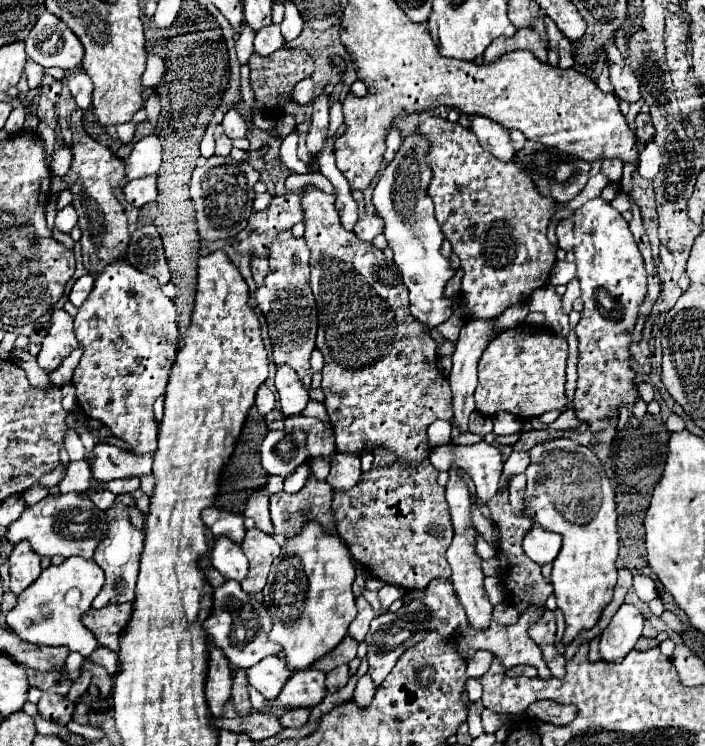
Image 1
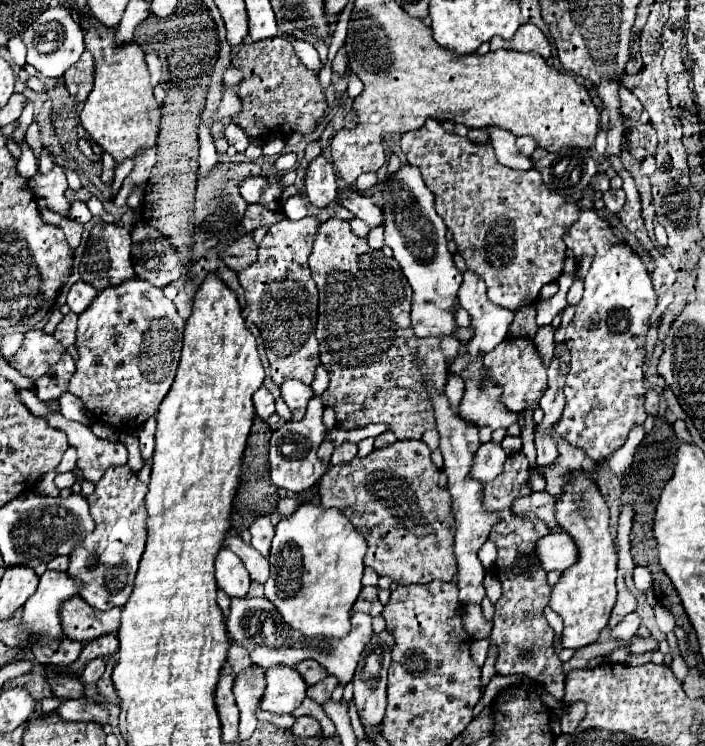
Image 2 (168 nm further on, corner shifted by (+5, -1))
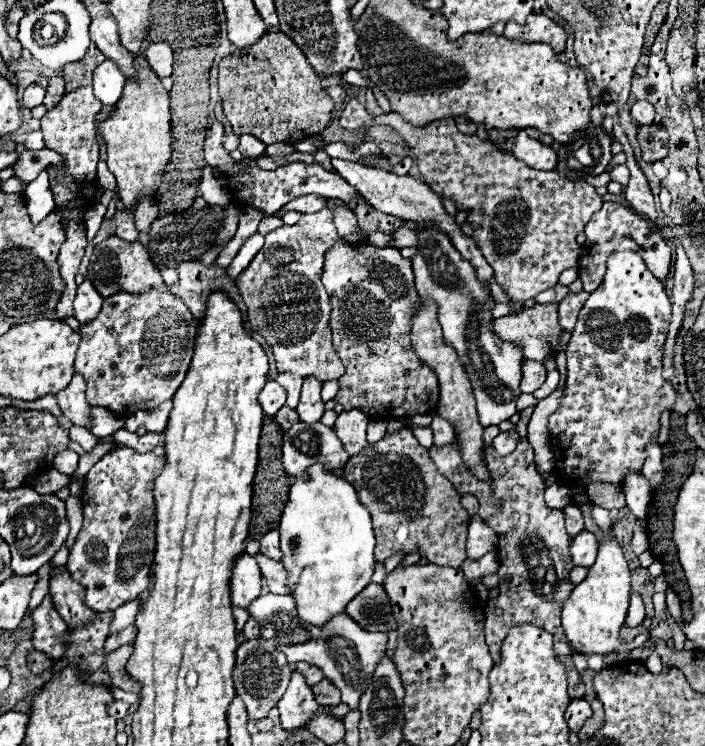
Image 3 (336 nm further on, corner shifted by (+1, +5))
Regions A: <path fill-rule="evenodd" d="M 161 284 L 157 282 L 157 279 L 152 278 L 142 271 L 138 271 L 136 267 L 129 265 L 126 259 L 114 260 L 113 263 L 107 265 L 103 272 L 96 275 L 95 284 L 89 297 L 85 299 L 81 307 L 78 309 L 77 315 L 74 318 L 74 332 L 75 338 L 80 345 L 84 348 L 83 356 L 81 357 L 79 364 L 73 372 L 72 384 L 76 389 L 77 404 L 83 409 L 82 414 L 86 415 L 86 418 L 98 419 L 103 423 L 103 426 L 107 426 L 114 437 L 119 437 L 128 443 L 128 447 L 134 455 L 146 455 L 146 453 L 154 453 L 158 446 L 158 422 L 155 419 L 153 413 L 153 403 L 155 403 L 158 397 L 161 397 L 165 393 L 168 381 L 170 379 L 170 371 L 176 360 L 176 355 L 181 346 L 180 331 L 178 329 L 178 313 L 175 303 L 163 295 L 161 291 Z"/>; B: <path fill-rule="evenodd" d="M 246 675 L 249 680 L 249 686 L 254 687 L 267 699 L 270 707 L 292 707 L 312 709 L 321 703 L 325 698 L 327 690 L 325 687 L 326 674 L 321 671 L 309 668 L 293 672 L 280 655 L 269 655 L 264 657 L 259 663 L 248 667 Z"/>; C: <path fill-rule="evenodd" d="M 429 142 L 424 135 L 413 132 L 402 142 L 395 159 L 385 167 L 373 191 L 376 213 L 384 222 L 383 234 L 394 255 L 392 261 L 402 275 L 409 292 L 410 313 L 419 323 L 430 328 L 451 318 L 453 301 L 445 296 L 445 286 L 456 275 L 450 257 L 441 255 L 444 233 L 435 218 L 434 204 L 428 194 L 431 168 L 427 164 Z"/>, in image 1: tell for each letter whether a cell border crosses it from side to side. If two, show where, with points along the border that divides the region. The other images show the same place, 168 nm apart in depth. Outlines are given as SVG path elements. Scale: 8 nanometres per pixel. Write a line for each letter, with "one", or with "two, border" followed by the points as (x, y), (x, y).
A: one
B: two, border (294, 672), (284, 682), (278, 695), (268, 700)
C: one

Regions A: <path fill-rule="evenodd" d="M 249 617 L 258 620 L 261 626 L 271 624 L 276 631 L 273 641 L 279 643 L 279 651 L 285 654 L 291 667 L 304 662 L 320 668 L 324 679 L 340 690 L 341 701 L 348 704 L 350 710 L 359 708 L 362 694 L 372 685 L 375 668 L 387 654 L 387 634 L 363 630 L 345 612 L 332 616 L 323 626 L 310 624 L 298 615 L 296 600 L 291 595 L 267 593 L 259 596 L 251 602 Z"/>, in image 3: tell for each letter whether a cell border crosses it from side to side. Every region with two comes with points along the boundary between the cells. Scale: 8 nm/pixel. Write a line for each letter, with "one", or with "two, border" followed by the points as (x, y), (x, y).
A: one

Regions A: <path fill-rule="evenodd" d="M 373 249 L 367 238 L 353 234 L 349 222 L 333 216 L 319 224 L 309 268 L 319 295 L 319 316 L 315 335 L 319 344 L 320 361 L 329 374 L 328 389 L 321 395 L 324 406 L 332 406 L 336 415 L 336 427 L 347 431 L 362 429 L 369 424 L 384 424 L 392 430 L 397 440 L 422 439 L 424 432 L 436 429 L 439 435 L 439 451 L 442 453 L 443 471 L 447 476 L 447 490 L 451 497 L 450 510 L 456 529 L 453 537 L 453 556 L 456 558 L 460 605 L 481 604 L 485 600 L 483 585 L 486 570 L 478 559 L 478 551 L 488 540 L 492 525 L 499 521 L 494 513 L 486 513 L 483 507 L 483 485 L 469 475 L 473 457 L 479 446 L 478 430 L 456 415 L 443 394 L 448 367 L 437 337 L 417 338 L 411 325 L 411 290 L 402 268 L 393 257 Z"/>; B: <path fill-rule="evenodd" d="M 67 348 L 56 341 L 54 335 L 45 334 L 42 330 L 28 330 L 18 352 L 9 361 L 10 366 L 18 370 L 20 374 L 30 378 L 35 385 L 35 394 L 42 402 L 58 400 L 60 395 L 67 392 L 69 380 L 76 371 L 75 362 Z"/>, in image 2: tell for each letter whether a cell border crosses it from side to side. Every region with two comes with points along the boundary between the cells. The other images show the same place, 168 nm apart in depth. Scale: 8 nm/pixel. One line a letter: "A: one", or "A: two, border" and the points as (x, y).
A: two, border (442, 393), (434, 388), (430, 392), (435, 428)
B: two, border (65, 351), (49, 367), (34, 382)

